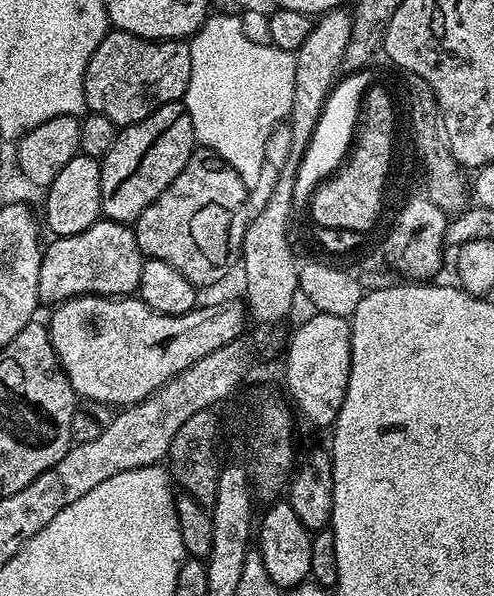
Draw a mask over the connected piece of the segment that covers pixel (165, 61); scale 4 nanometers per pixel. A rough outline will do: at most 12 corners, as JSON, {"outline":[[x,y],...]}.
{"outline":[[113,29],[83,79],[85,107],[119,127],[181,101],[184,40]]}

